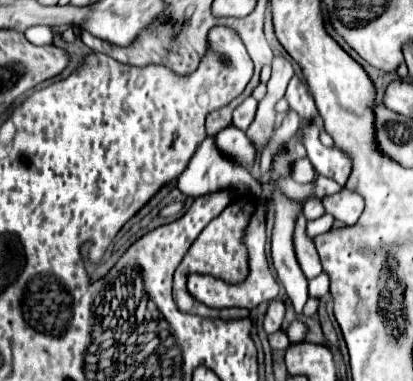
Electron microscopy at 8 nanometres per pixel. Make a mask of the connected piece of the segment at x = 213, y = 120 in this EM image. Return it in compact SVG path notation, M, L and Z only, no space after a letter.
M229 106L229 108L221 108L221 110L211 112L211 114L207 116L207 122L205 122L207 132L209 132L209 134L215 134L215 132L227 128L227 126L231 124L231 114L233 114L233 110L235 110L235 108Z

